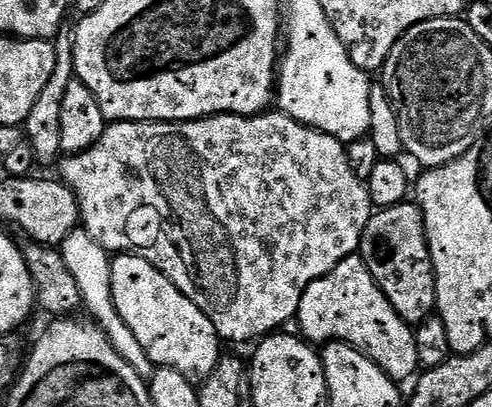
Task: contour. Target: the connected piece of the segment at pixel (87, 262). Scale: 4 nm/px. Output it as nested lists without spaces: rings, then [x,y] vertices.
[[[77,231],[66,238],[62,252],[66,267],[73,269],[78,279],[78,287],[84,296],[83,308],[86,313],[88,309],[89,313],[87,316],[104,330],[114,351],[118,351],[118,355],[122,355],[122,359],[126,359],[126,363],[130,363],[130,367],[134,367],[134,371],[138,371],[140,377],[151,378],[154,366],[150,355],[146,355],[142,343],[138,343],[138,339],[134,339],[134,331],[130,331],[130,327],[126,327],[122,315],[118,315],[118,307],[114,307],[112,302],[112,257],[108,250],[103,249],[90,234]]]

